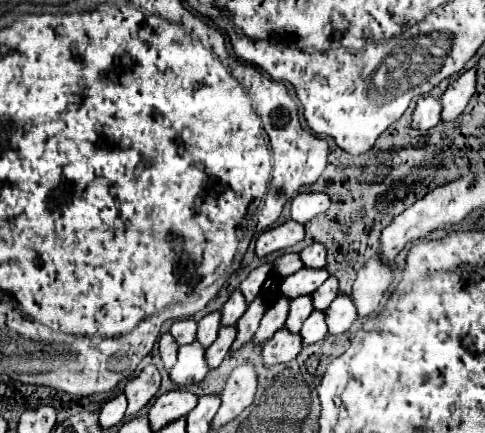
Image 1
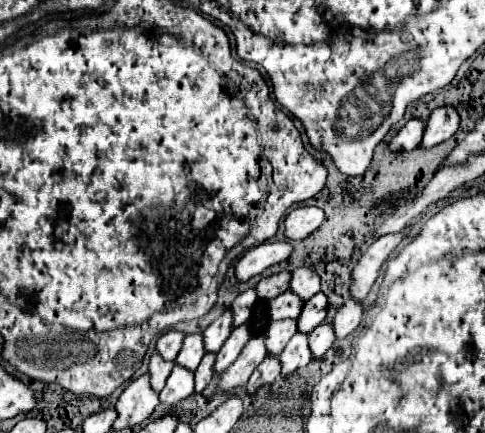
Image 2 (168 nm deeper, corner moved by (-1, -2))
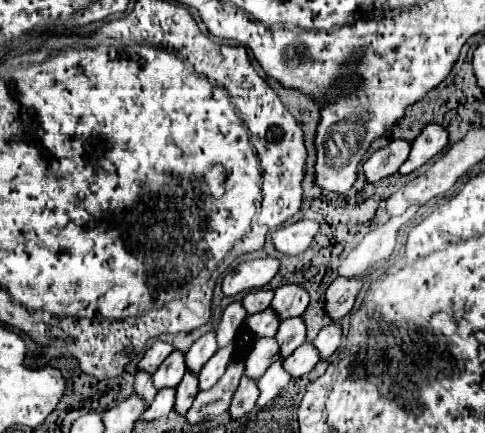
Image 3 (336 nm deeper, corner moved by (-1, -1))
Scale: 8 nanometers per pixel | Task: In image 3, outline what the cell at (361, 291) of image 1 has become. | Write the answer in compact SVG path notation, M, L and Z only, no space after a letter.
M331 323L329 327L323 327L319 331L317 339L313 341L313 345L319 351L321 361L327 359L327 357L331 357L337 351L337 347L341 345L341 327L337 323Z

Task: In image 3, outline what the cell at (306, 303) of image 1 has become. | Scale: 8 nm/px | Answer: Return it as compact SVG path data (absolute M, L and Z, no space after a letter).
M273 337L271 339L259 339L245 359L243 375L249 379L255 379L255 381L261 379L263 373L269 369L269 365L273 361L277 361L277 357L279 357L277 353L279 353L279 349L277 349L277 341Z

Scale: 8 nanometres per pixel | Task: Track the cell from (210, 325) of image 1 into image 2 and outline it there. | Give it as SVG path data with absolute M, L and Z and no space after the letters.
M187 334L185 336L185 342L183 342L183 348L177 356L177 364L189 368L189 370L195 370L201 362L205 354L205 344L203 344L203 334Z

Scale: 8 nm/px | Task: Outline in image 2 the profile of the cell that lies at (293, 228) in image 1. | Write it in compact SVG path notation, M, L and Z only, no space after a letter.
M263 242L263 244L247 250L239 258L239 262L235 266L237 278L249 280L251 276L261 274L265 268L285 262L291 256L291 252L293 252L293 246L289 242Z

